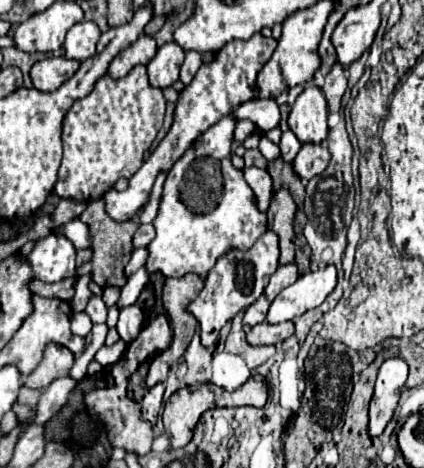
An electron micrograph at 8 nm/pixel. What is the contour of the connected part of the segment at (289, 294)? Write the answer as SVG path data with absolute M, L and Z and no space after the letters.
M332 265L300 275L296 283L286 287L272 301L266 321L268 323L292 321L302 313L306 313L308 309L322 305L322 301L334 291L334 287L336 287L336 267Z

